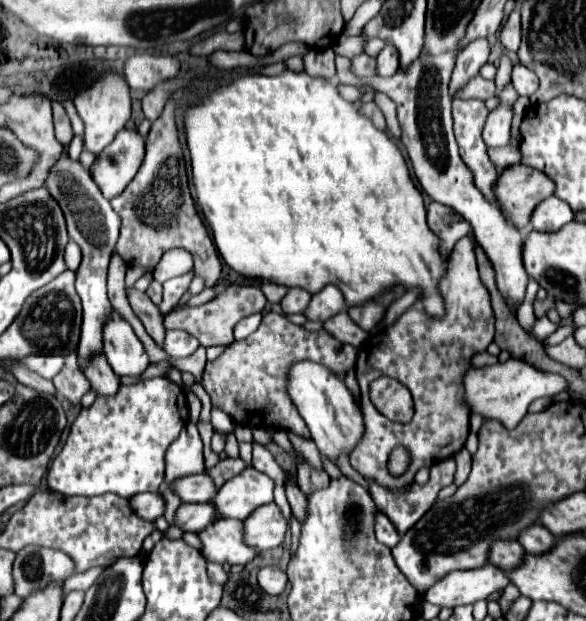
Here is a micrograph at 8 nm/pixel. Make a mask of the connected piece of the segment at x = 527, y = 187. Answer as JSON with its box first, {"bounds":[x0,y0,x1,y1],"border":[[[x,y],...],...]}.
{"bounds":[494,164,554,230],"border":[[[514,164],[500,172],[494,184],[494,200],[514,228],[524,230],[530,224],[530,212],[544,198],[552,196],[554,182],[536,168]]]}

